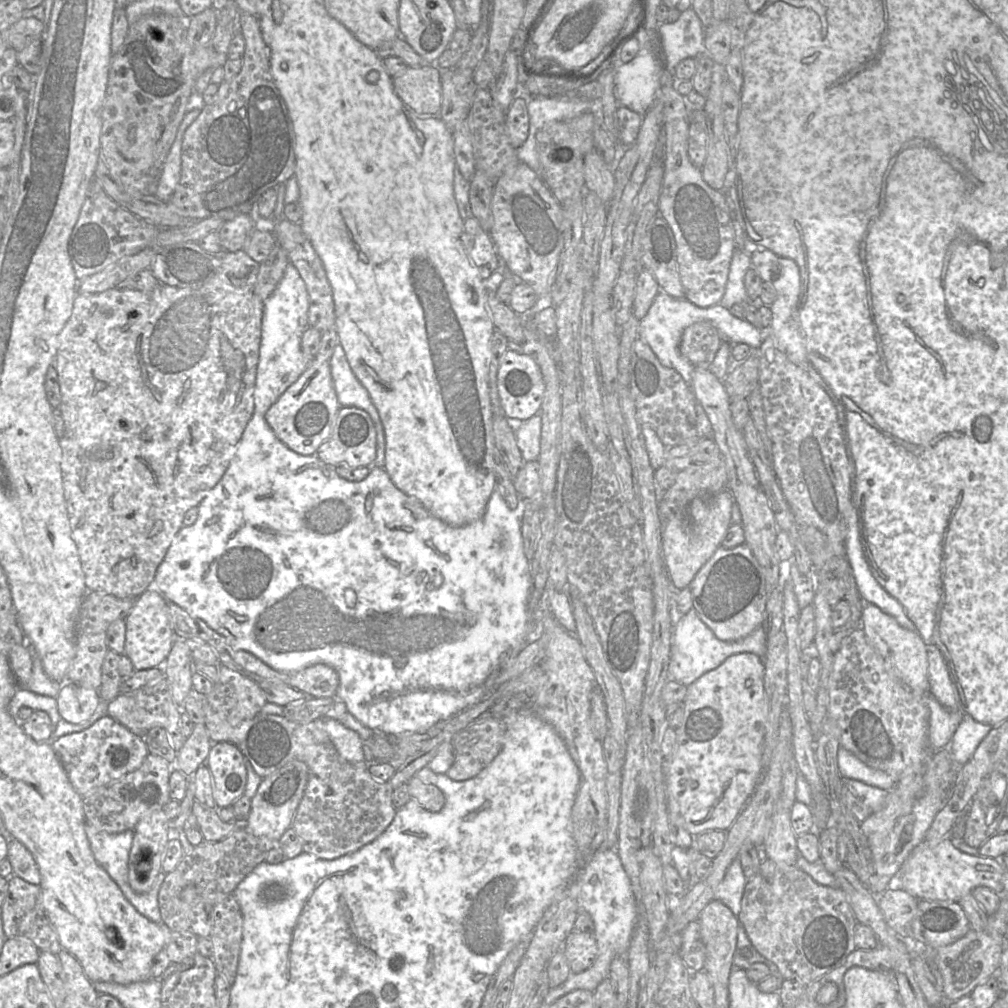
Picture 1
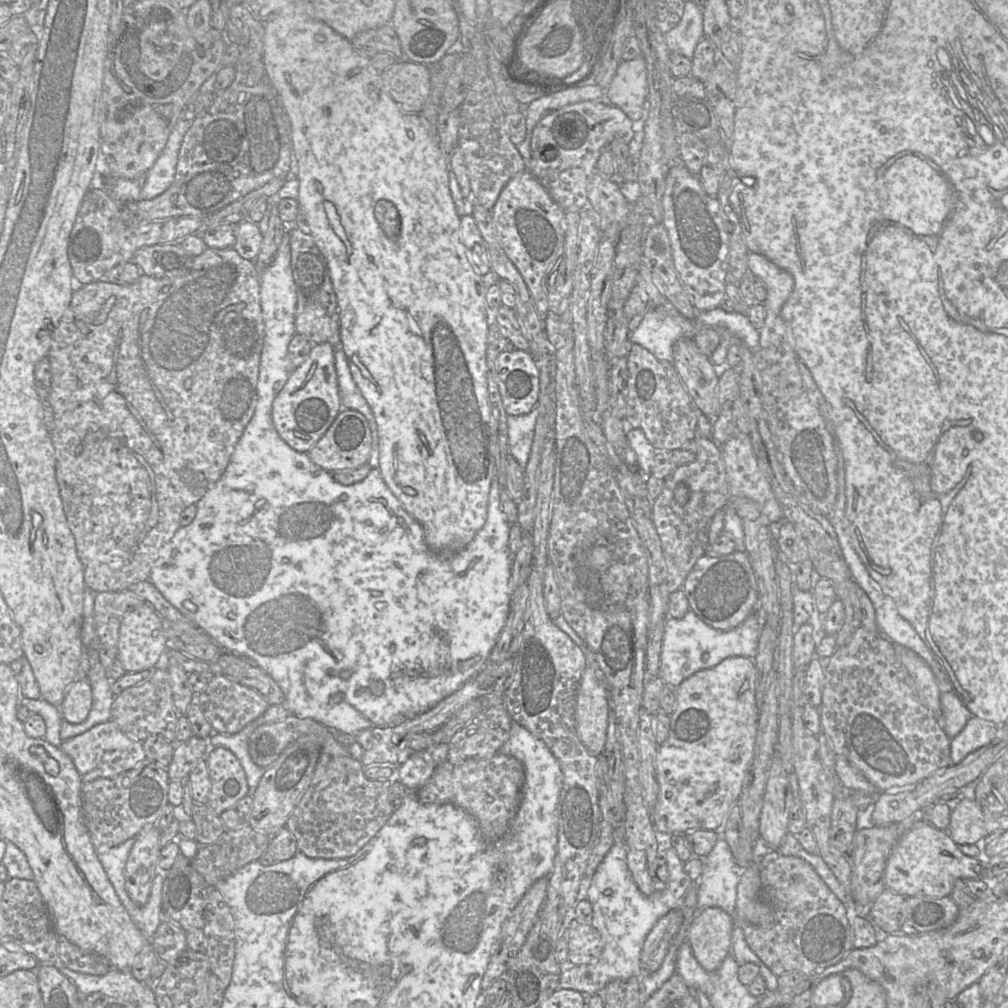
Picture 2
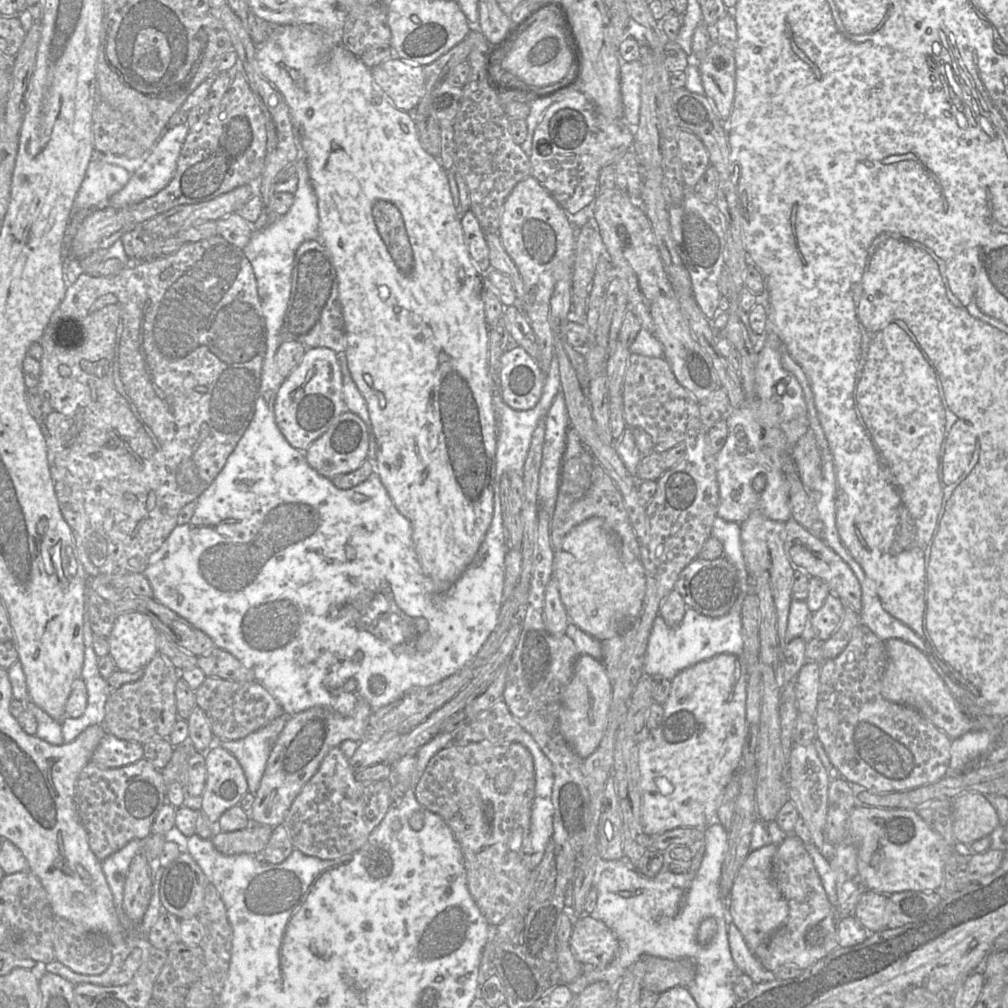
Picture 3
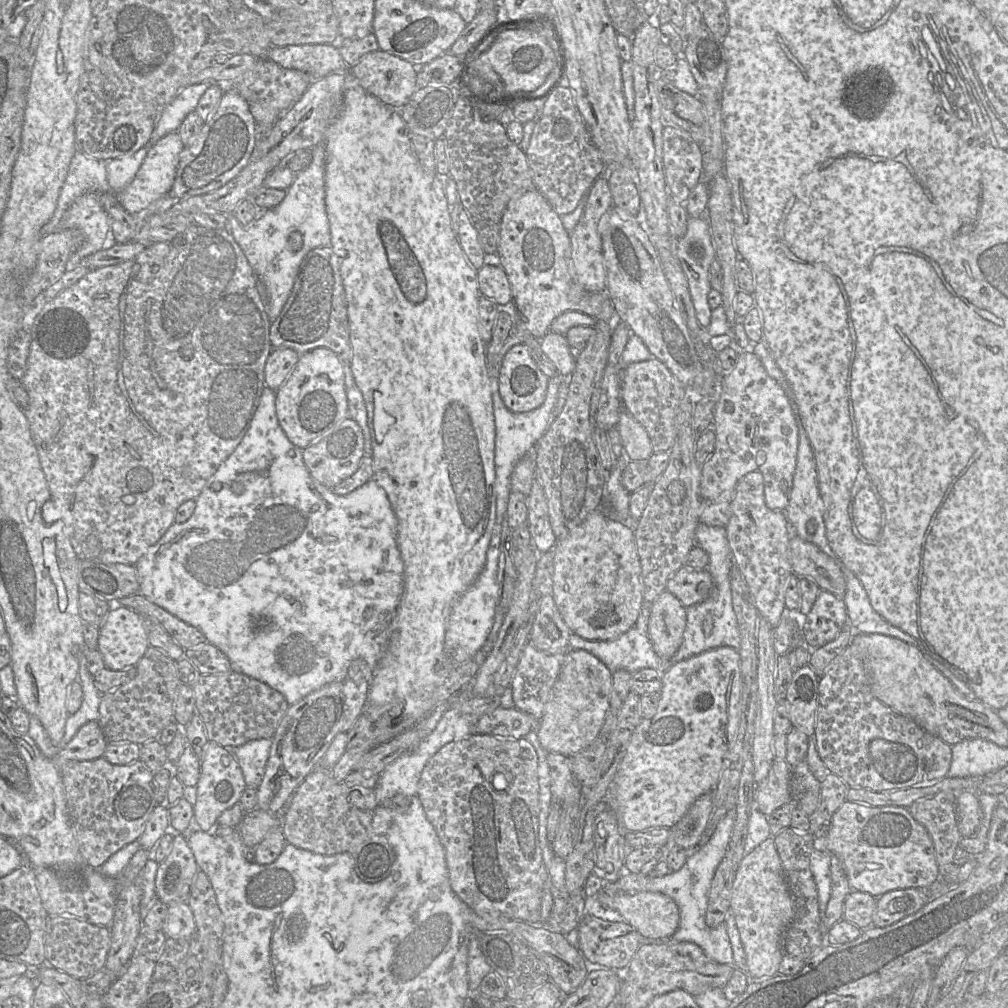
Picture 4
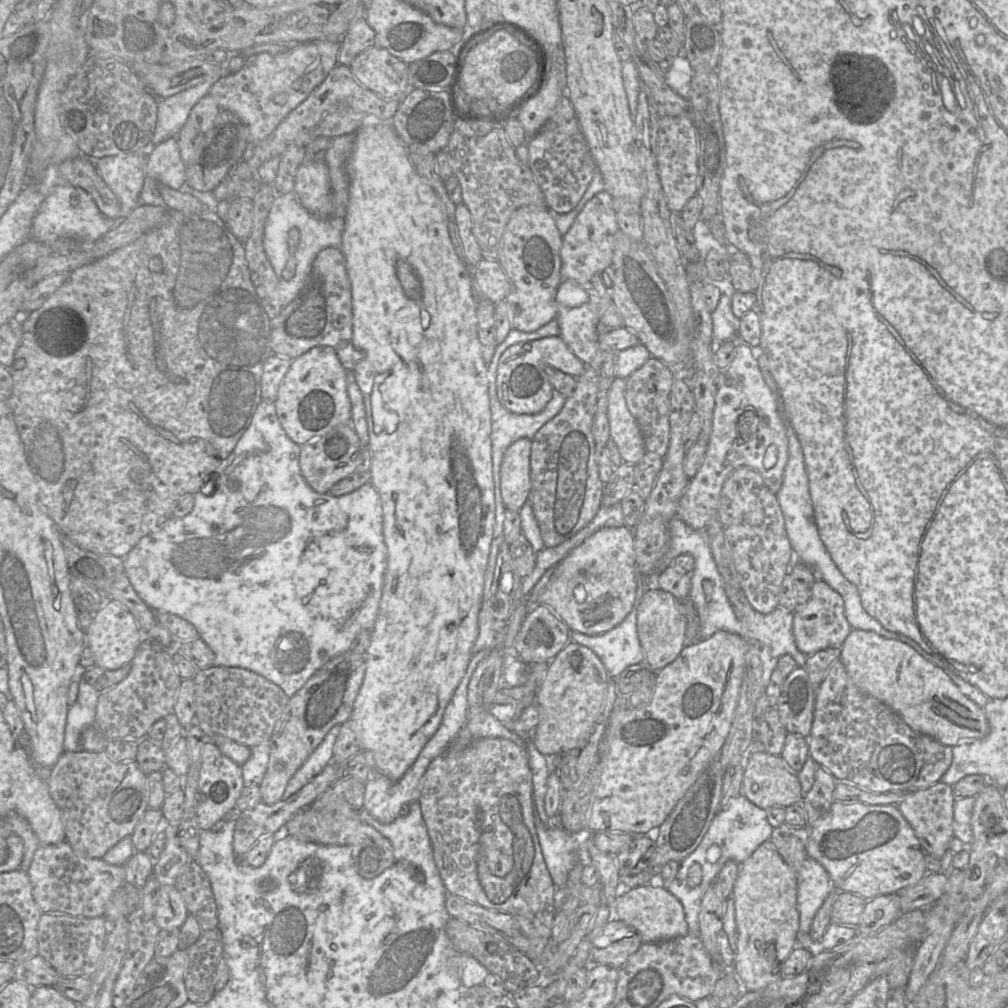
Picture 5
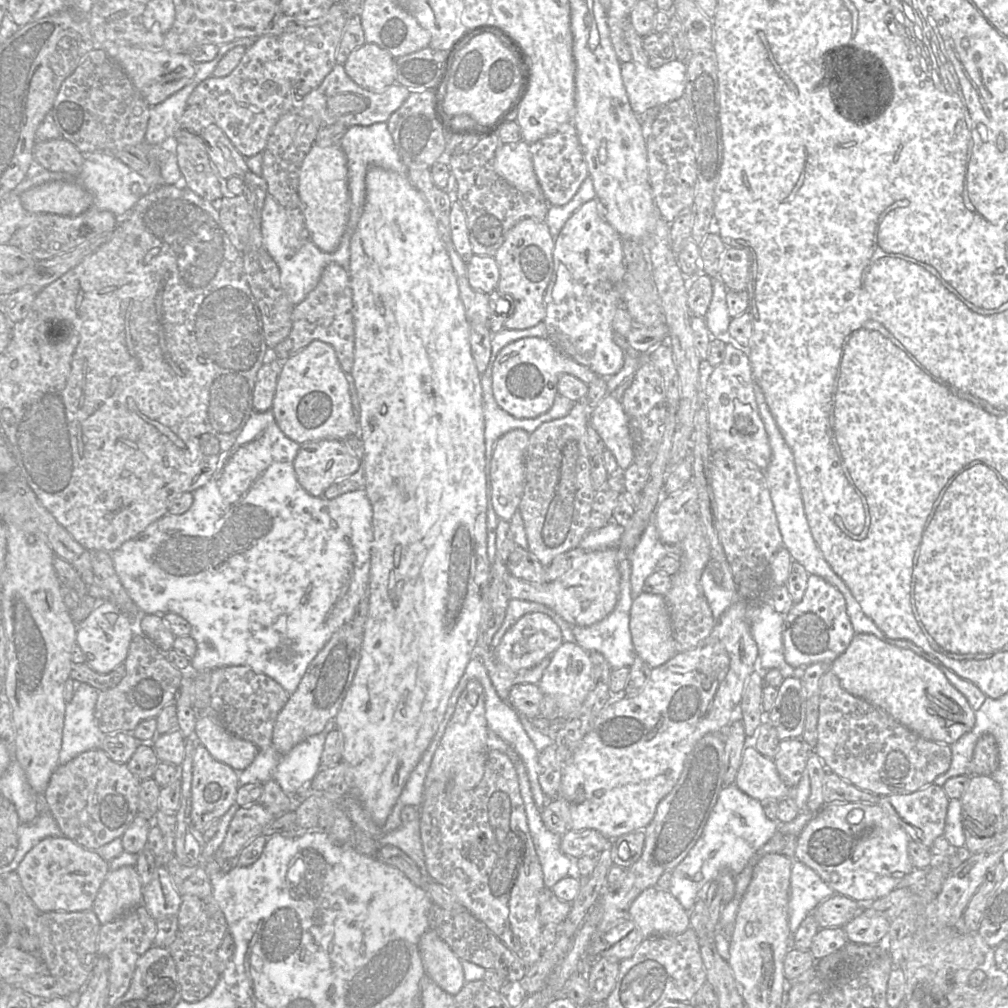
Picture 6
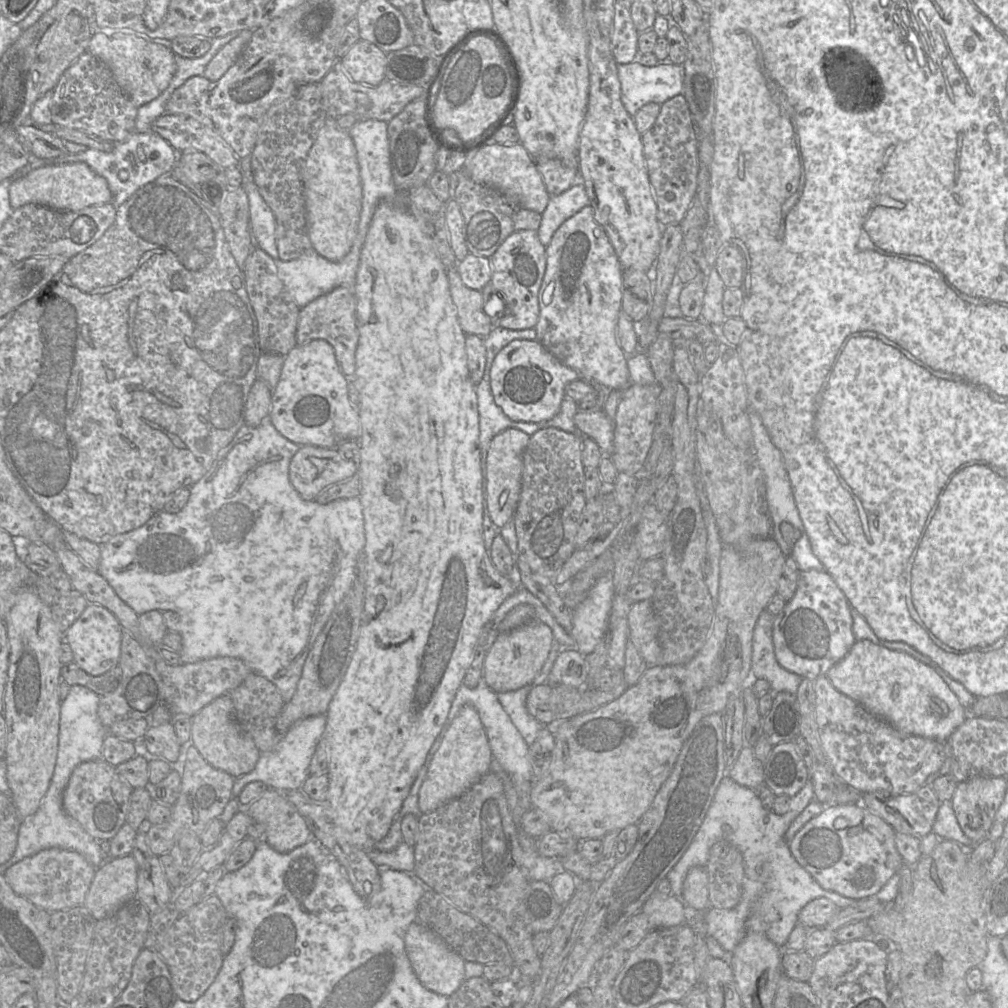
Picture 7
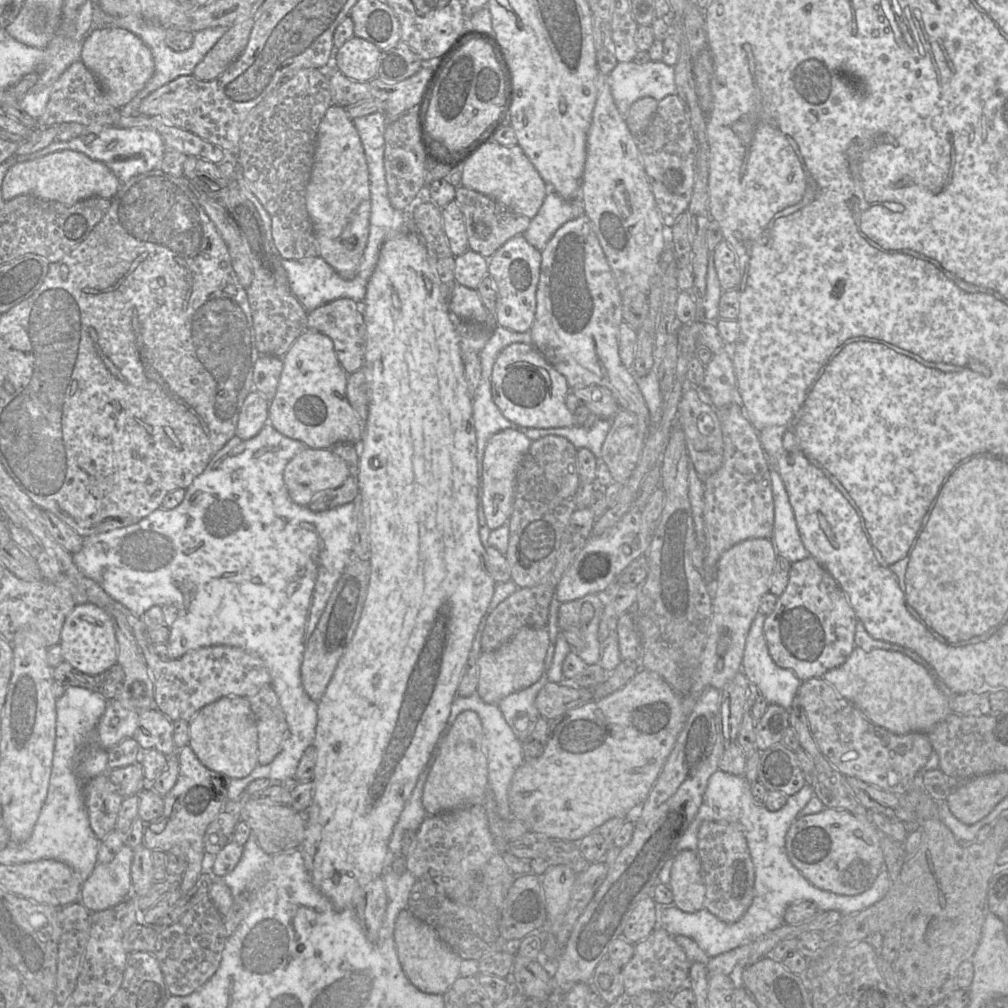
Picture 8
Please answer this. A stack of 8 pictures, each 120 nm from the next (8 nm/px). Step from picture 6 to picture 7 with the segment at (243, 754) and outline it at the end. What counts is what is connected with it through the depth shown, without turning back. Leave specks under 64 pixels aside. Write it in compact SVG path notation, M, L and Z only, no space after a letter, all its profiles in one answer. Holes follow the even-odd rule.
M229 694L214 699L192 717L191 744L210 765L234 778L252 771L260 756L251 736L243 731L235 720L233 702Z

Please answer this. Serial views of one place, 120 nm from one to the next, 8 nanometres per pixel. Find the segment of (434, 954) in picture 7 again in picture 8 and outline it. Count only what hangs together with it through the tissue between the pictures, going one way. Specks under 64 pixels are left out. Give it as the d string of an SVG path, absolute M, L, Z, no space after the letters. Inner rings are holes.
M408 908L398 914L393 937L402 972L420 991L443 995L460 977L462 958L440 939L430 925L416 918Z

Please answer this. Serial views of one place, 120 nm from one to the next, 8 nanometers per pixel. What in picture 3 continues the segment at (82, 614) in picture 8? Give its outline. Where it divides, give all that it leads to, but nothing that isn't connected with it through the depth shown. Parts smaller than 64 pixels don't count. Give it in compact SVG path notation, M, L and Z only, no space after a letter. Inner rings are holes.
M141 612L118 614L107 637L109 655L120 671L144 669L158 654L159 631L149 616Z

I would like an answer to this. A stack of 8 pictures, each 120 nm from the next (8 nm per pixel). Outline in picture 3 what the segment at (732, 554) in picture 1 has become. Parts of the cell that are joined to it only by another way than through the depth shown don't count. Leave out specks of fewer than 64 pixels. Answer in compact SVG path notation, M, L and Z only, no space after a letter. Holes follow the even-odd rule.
M725 557L715 560L696 558L679 574L674 585L683 598L687 608L711 618L726 615L740 594L737 570Z

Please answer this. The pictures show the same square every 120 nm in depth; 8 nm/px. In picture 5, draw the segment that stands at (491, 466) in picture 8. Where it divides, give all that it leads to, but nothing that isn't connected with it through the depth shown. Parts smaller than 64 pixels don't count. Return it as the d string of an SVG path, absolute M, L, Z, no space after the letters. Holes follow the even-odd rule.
M520 438L505 451L500 468L500 491L506 510L519 511L528 501L531 488L532 440Z

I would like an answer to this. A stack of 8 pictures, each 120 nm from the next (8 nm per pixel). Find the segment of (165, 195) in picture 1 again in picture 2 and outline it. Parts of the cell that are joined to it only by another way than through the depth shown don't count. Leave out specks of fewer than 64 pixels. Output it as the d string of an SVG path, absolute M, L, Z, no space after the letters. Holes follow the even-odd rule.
M181 119L175 125L160 156L143 176L144 185L140 191L140 200L151 200L171 186L182 141L192 124L193 120Z

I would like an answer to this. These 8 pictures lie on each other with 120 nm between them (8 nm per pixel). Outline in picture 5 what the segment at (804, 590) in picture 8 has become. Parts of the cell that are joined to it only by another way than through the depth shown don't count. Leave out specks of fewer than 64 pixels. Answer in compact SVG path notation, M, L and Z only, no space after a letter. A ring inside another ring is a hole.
M816 579L807 603L804 606L799 606L798 604L793 612L793 634L798 650L808 656L826 648L841 648L851 629L845 616L843 598L826 582L821 579Z

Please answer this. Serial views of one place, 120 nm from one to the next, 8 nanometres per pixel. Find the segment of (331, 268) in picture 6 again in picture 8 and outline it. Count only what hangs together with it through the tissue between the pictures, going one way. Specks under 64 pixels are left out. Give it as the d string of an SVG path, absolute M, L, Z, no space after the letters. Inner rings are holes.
M340 298L323 304L308 312L306 328L318 331L331 339L336 357L346 373L351 374L363 367L366 327L361 304L349 298Z

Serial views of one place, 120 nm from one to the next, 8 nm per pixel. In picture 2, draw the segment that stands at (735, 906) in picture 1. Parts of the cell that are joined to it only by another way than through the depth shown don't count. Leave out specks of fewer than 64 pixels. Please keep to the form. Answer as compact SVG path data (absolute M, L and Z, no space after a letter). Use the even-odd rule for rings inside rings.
M720 836L711 852L701 860L704 867L696 881L698 910L719 907L734 917L742 869L737 865L728 843Z

